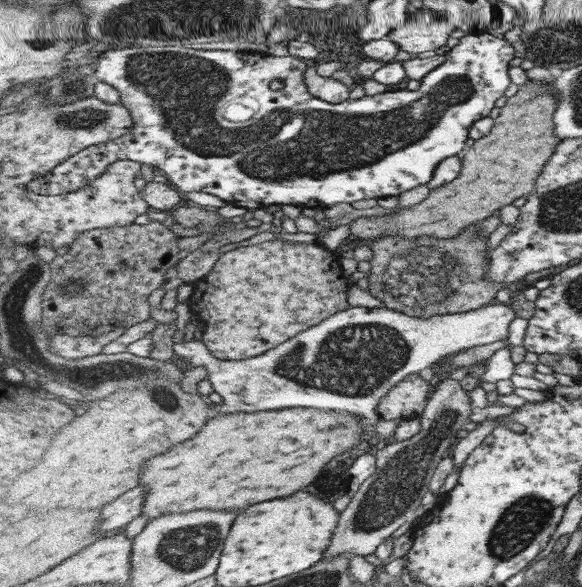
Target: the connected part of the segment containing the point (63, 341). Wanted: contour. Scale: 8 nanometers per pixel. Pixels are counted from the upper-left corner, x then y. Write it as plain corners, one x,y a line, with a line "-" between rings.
114,328
112,332
102,334
81,334
79,337
71,334
52,334
51,351
54,354
77,361
89,356
102,354
104,348
112,341
119,339
126,328

